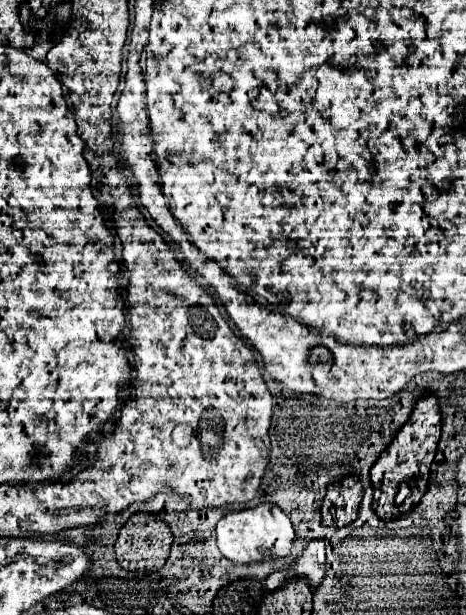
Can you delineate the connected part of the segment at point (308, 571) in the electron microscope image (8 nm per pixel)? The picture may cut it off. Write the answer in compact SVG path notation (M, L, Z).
M312 539L306 543L304 551L292 565L288 565L286 569L274 571L272 575L266 577L266 587L274 591L286 579L292 579L292 577L306 577L310 581L310 587L316 587L324 577L324 561L326 561L324 539Z

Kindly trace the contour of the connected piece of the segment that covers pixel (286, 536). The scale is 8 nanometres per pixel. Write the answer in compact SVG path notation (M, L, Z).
M260 503L250 509L230 511L216 525L218 549L224 557L234 563L254 563L264 561L268 557L284 557L290 553L292 541L296 539L294 527L286 513L274 503Z

